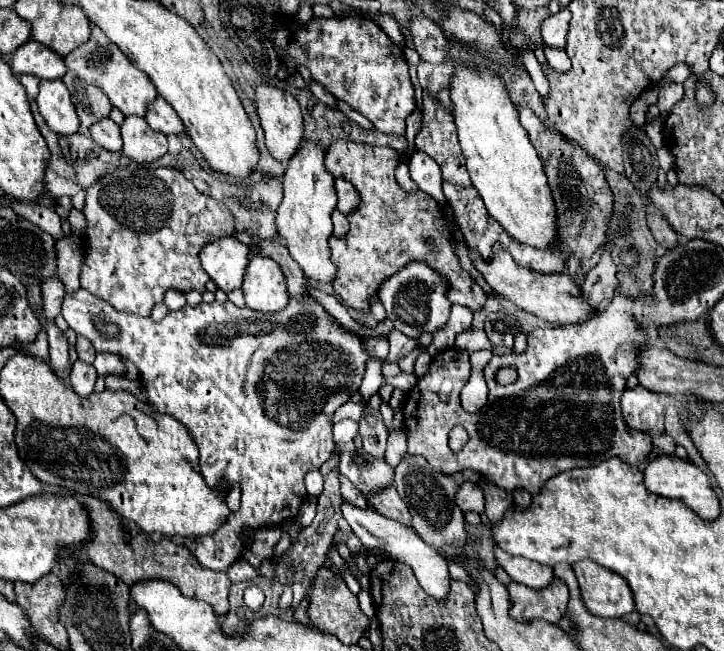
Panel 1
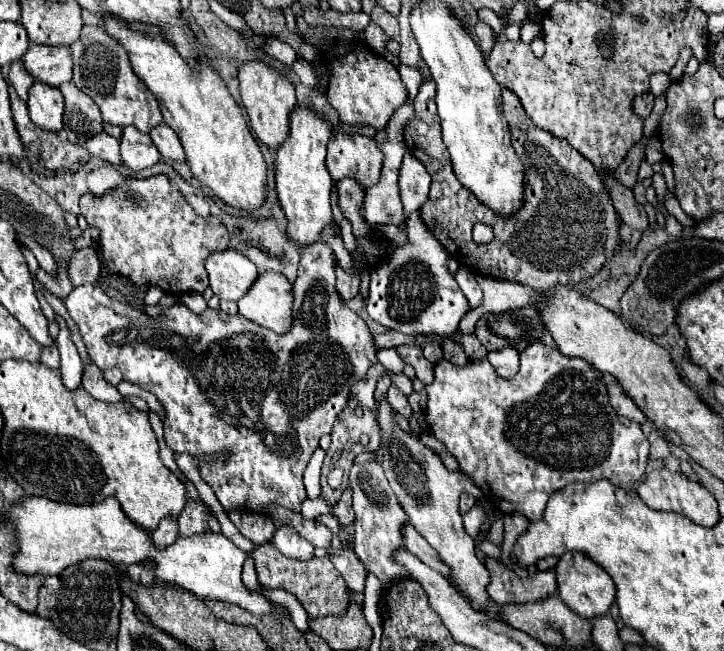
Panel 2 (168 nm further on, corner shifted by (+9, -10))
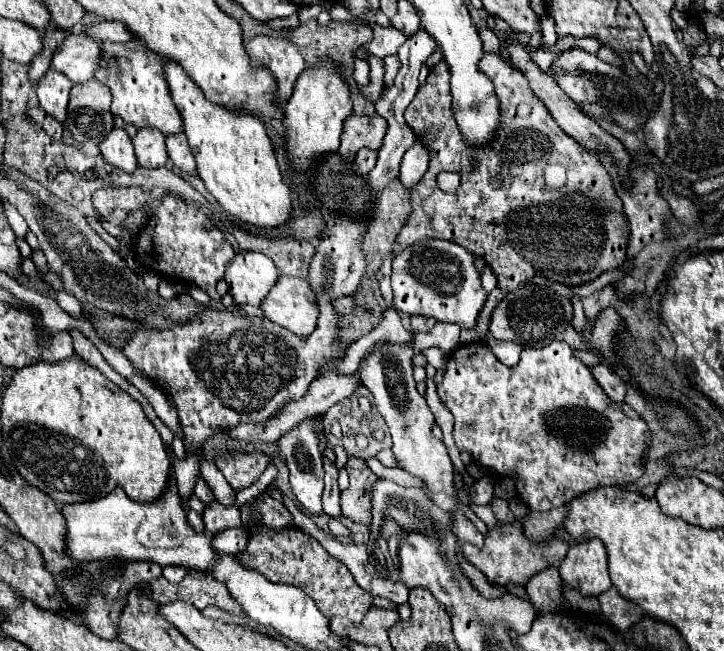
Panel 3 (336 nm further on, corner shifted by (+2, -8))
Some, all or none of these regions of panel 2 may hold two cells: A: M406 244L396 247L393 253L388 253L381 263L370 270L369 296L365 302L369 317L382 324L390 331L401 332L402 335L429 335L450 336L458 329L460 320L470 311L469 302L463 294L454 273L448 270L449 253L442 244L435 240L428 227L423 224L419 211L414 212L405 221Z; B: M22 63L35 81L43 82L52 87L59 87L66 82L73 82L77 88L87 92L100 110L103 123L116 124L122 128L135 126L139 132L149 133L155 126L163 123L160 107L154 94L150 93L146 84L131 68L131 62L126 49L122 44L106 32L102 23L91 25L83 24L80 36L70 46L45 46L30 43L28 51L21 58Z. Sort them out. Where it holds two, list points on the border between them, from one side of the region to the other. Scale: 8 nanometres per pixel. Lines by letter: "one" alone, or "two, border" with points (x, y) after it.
A: one
B: two, border (69, 46), (72, 60), (71, 81)

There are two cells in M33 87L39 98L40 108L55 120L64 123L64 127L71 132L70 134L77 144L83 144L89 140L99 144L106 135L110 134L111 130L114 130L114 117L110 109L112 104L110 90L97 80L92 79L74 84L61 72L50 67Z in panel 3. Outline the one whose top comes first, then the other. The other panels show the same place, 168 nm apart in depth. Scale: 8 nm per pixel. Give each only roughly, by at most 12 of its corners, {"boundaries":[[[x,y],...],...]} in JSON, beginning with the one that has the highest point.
{"boundaries":[[[50,67],[33,87],[40,108],[67,119],[74,82]],[[71,87],[64,127],[77,144],[114,130],[109,88]]]}

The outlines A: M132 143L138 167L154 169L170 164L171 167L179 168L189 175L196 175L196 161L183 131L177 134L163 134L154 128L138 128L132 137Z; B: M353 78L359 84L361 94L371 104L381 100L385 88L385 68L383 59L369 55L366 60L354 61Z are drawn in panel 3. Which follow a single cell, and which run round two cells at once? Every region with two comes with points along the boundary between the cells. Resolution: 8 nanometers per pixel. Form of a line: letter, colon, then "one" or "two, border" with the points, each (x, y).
A: two, border (166, 134), (164, 136), (164, 143), (169, 163)
B: two, border (366, 60), (368, 81), (364, 85), (359, 86)

